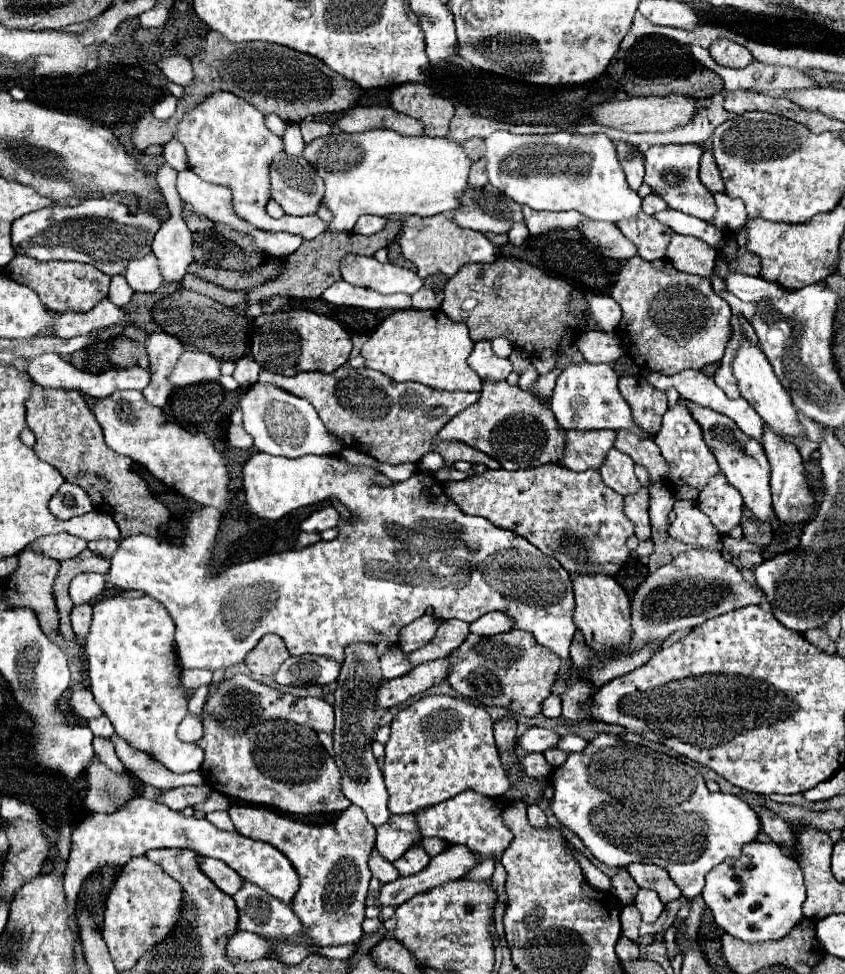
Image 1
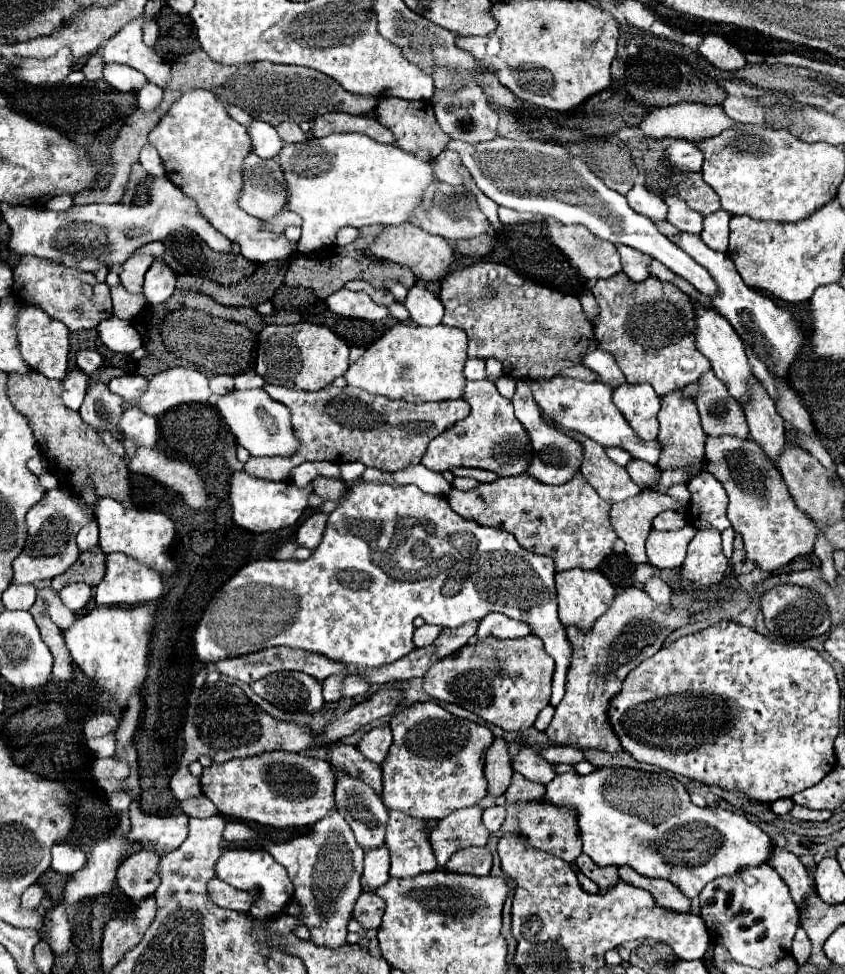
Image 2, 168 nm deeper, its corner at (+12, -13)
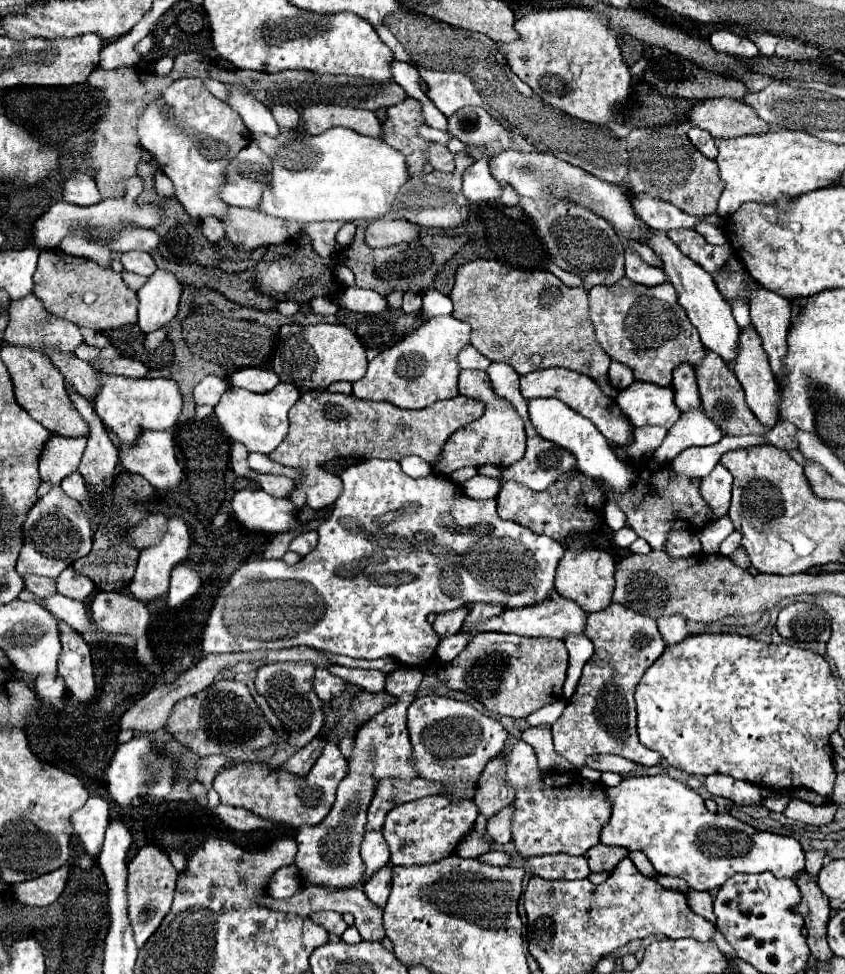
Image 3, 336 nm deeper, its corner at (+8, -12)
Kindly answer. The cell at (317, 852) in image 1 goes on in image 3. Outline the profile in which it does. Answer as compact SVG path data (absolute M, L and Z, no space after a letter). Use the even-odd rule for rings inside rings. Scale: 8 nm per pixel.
M398 666L394 672L386 674L384 690L390 690L398 698L396 704L388 706L372 720L368 720L354 738L354 756L348 766L348 776L342 780L336 792L336 802L330 814L316 826L302 826L295 835L298 852L294 864L300 870L304 882L322 886L326 890L356 888L362 882L364 864L360 858L360 844L366 832L366 812L374 794L378 780L382 778L416 778L414 766L410 764L410 740L406 732L406 710L414 700L414 694L422 680L422 670L416 666Z

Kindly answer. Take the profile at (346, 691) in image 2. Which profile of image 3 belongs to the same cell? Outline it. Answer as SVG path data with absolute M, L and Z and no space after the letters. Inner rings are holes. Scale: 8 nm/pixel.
M316 670L316 678L314 678L314 692L318 694L320 700L330 702L332 698L336 698L338 694L348 690L348 682L330 674L328 670Z

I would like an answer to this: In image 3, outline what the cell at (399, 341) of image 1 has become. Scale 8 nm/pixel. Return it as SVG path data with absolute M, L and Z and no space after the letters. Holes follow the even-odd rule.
M438 316L410 332L406 340L400 340L392 348L380 352L368 362L364 378L354 382L352 394L364 400L384 400L398 408L420 410L436 400L458 396L458 352L470 344L470 324L452 316Z

